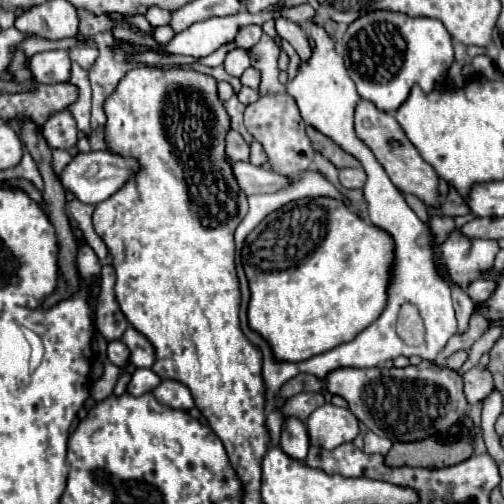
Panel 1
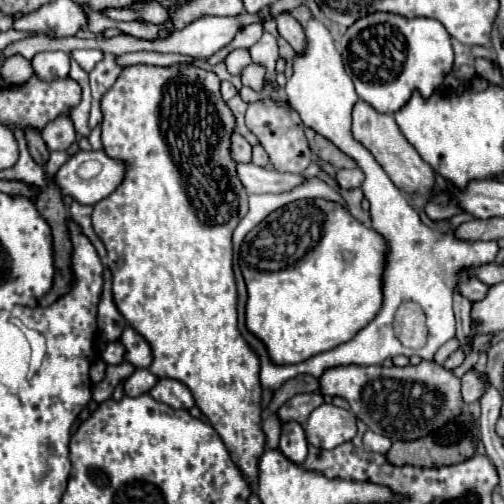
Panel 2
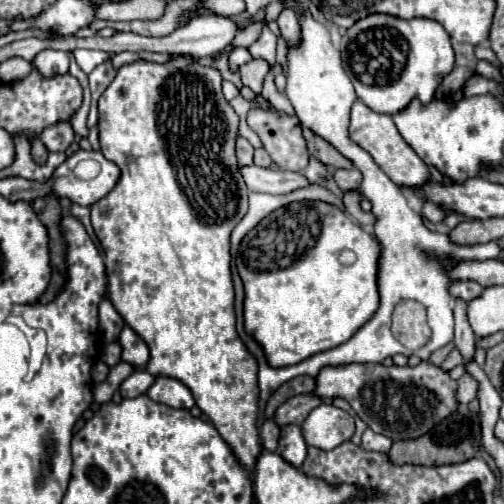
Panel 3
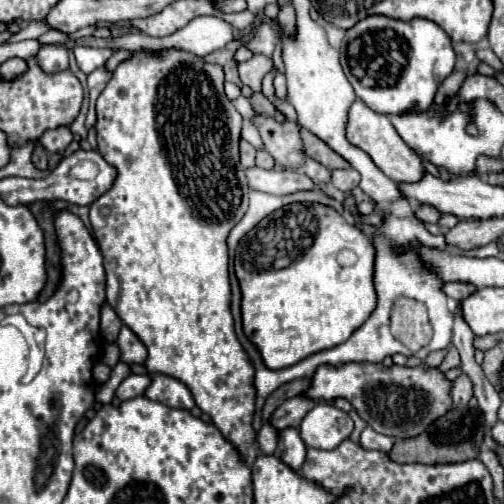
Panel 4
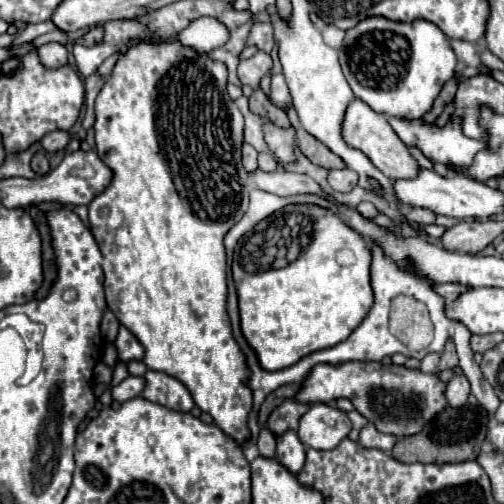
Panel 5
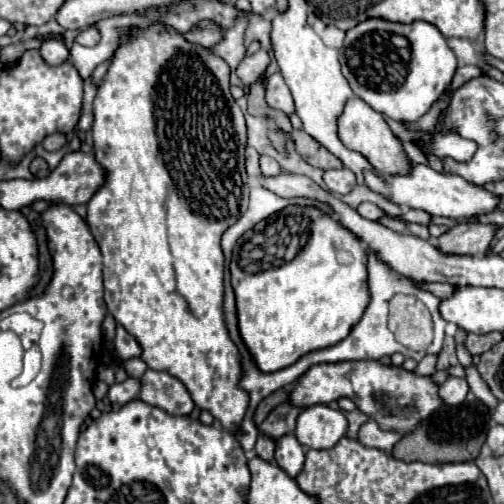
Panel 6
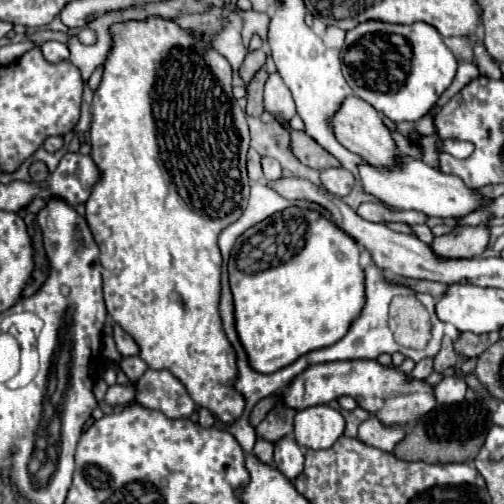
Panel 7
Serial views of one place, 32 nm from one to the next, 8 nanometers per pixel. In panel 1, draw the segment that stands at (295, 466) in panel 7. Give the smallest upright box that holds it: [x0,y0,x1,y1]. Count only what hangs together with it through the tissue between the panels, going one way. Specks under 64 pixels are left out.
[280,416,310,460]

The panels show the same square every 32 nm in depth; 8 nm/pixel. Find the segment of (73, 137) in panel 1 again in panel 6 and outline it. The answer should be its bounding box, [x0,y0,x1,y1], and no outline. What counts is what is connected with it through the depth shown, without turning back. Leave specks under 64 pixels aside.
[42,132,66,152]

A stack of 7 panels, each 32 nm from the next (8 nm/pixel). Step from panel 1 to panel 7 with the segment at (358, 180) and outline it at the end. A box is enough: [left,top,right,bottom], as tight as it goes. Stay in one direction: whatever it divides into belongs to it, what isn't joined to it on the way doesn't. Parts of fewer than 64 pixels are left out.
[320,168,356,196]

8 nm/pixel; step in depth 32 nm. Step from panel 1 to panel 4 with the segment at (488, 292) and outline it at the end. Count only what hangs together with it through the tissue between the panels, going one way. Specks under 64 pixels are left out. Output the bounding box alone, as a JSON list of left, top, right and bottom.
[444,282,478,302]

